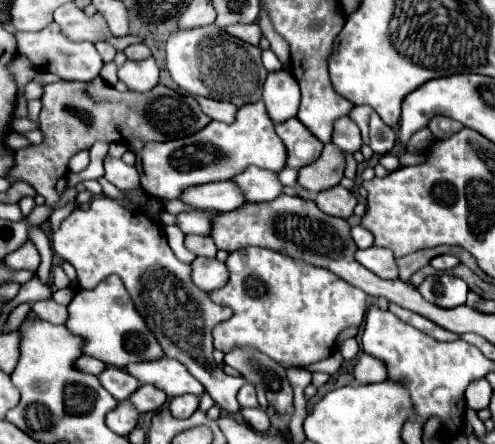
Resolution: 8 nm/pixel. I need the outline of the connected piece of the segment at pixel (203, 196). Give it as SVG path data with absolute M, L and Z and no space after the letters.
M232 180L192 186L180 198L196 208L212 208L212 210L224 210L224 212L236 210L246 202L242 190Z

